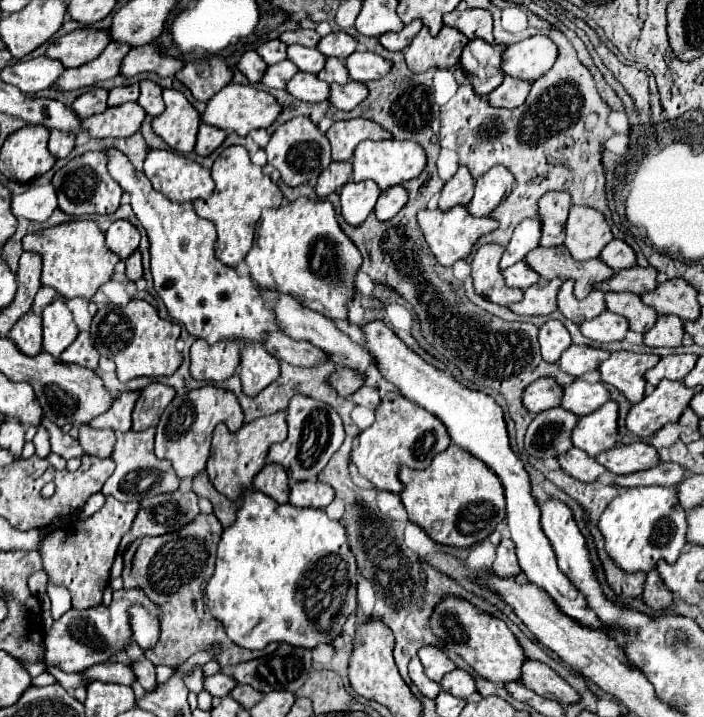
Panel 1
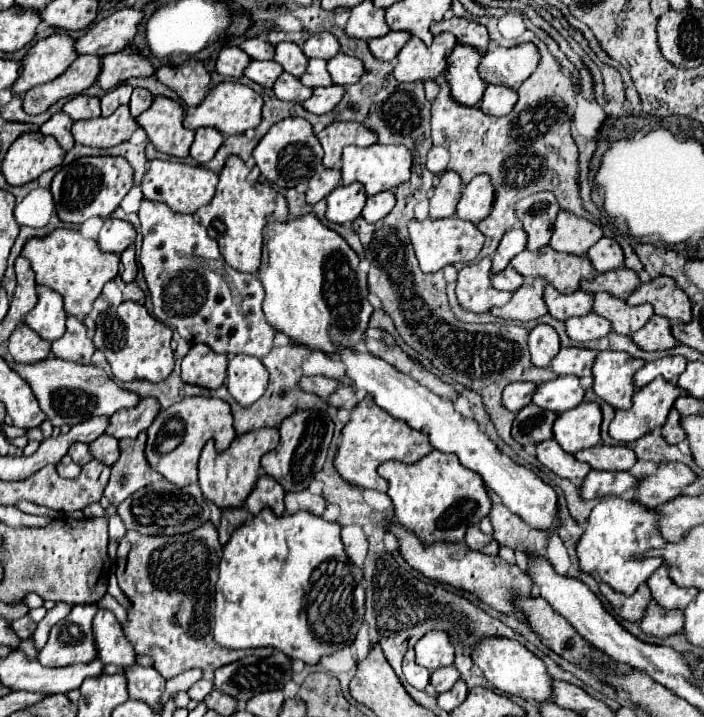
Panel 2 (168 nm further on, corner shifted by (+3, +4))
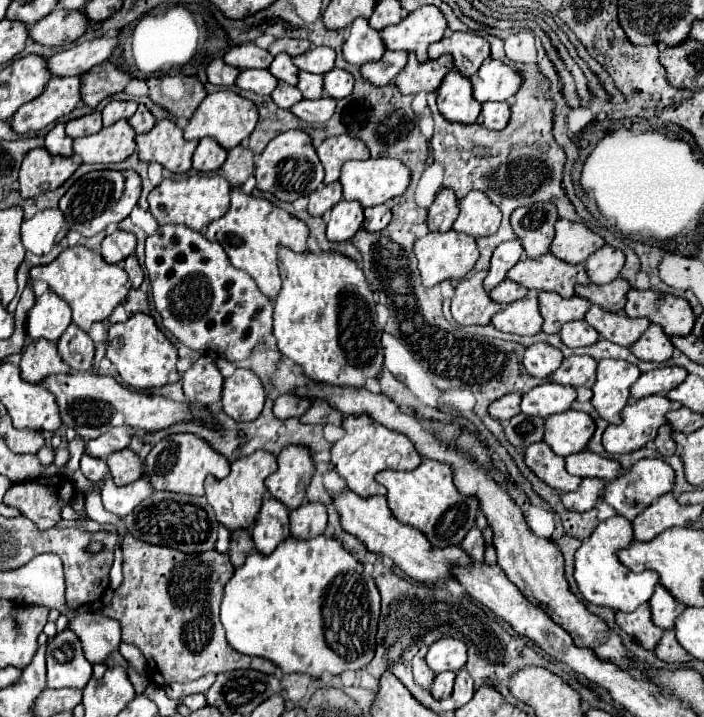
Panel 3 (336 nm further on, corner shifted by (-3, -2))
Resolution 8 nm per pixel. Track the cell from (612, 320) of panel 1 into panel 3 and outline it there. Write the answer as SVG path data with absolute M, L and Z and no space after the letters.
M576 320L576 322L568 322L562 326L560 338L566 346L578 348L578 346L596 344L600 336L598 332L594 332L594 328L590 328L590 324L586 324L586 320Z

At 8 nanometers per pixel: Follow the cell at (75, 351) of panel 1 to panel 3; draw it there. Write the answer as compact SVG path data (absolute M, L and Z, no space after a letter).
M70 324L66 332L60 336L56 342L58 352L62 360L72 368L72 370L90 370L92 360L94 360L94 342L92 338L80 330L78 326Z

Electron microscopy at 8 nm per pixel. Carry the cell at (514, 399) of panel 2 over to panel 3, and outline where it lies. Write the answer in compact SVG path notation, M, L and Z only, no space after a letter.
M520 392L506 394L506 396L502 396L500 400L496 400L496 402L490 404L490 414L492 414L496 420L500 420L500 422L508 422L510 418L514 418L514 416L520 412L520 408L518 408L520 400L522 400L522 394L520 394Z

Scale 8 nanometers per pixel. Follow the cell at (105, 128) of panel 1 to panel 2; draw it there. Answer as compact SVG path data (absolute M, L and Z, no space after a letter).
M120 106L108 118L100 116L96 120L74 122L72 134L76 144L90 146L90 148L112 148L130 140L136 128L138 128L136 120L130 116L128 106Z

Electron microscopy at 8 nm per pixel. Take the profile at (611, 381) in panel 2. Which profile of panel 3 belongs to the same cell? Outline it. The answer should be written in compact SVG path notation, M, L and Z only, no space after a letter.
M606 358L598 362L598 378L592 386L592 404L604 420L610 424L620 424L622 408L630 398L630 386L638 380L638 376L638 366L626 360Z

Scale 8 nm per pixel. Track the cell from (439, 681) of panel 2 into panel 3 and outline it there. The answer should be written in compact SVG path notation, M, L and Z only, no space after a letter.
M442 672L442 674L438 674L438 676L434 678L434 682L432 682L432 688L430 688L432 696L434 696L436 700L448 698L450 692L452 692L452 686L454 686L454 678L456 678L454 672Z

